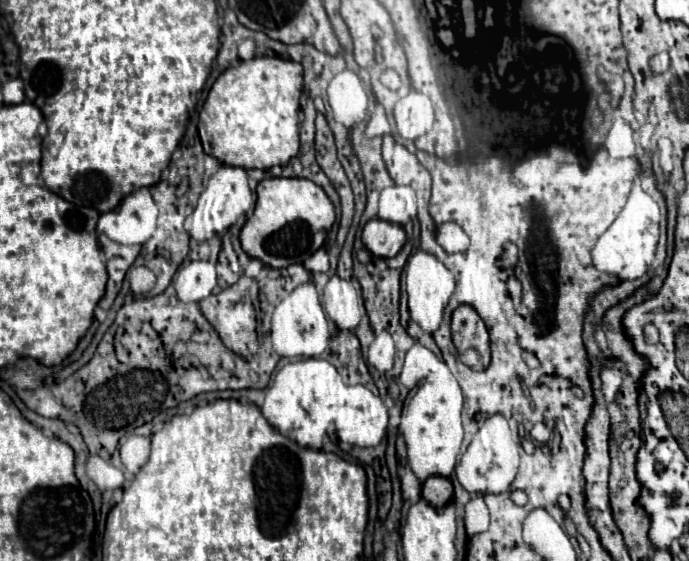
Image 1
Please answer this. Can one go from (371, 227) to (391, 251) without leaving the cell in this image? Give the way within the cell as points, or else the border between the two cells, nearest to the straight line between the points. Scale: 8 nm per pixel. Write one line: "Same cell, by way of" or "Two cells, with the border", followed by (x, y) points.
Same cell, by way of (392, 237), (393, 250)

